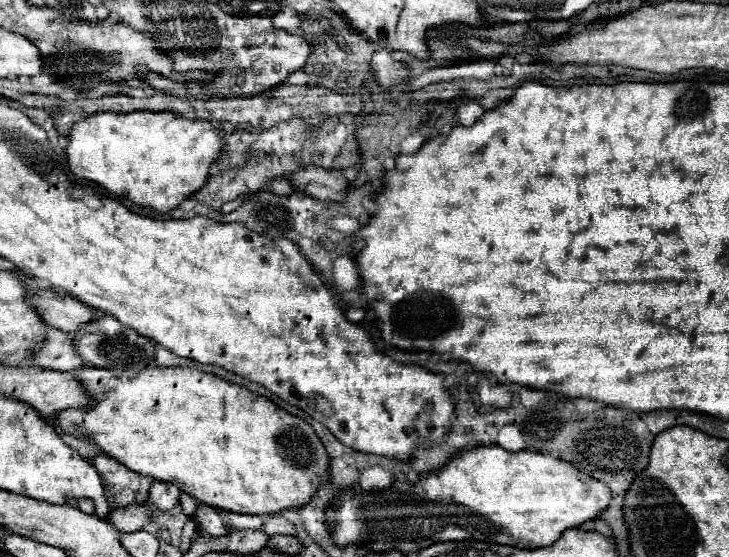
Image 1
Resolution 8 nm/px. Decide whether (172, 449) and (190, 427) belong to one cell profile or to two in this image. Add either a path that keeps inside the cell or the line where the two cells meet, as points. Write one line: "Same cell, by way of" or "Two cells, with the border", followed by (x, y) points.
Same cell, by way of (186, 442)

